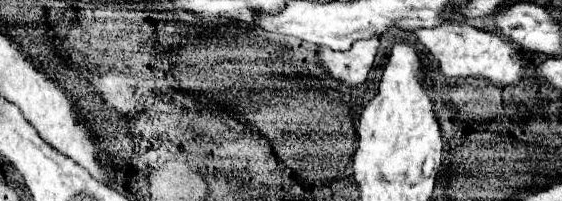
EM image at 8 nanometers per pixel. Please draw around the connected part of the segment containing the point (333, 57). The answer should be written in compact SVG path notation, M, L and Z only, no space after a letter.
M379 36L371 40L359 40L345 52L335 52L331 48L319 48L319 64L325 72L337 80L343 80L347 86L359 86L365 82L369 68L379 46Z

